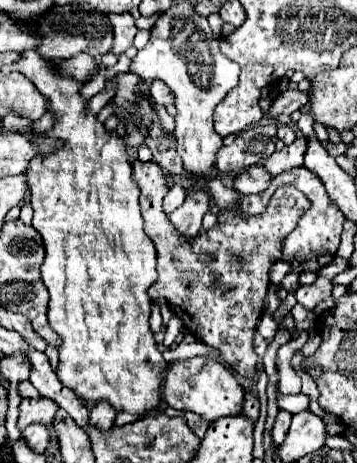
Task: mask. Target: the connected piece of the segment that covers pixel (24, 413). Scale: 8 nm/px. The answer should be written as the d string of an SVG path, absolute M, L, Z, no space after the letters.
M23 399L19 405L17 427L19 427L19 431L23 431L25 427L29 427L33 423L49 425L55 417L55 411L57 411L57 405L51 403L49 399Z

